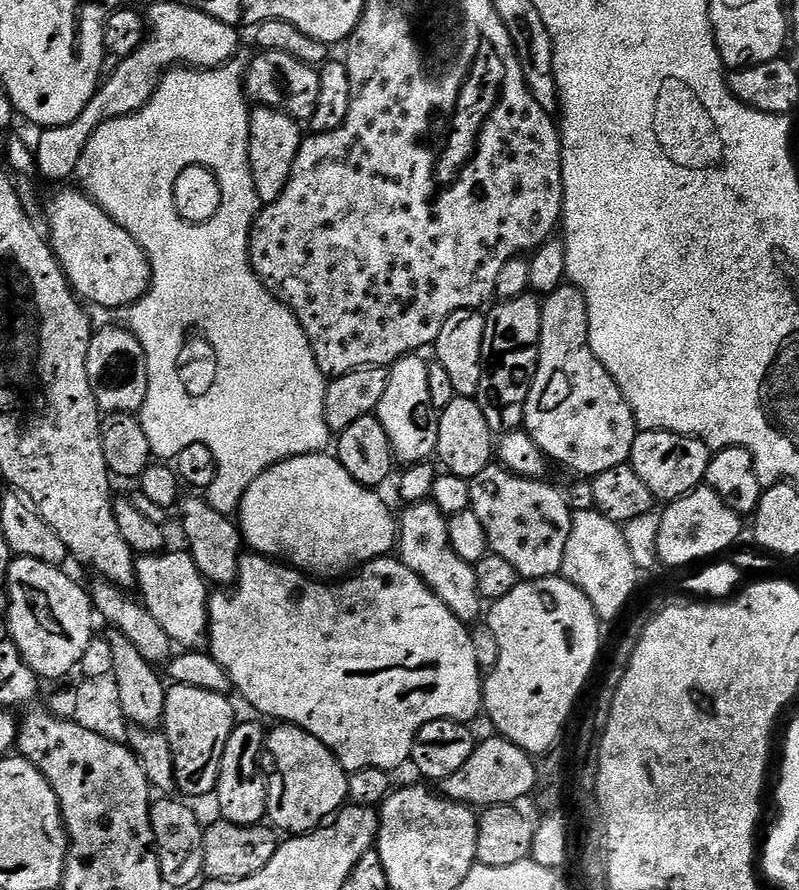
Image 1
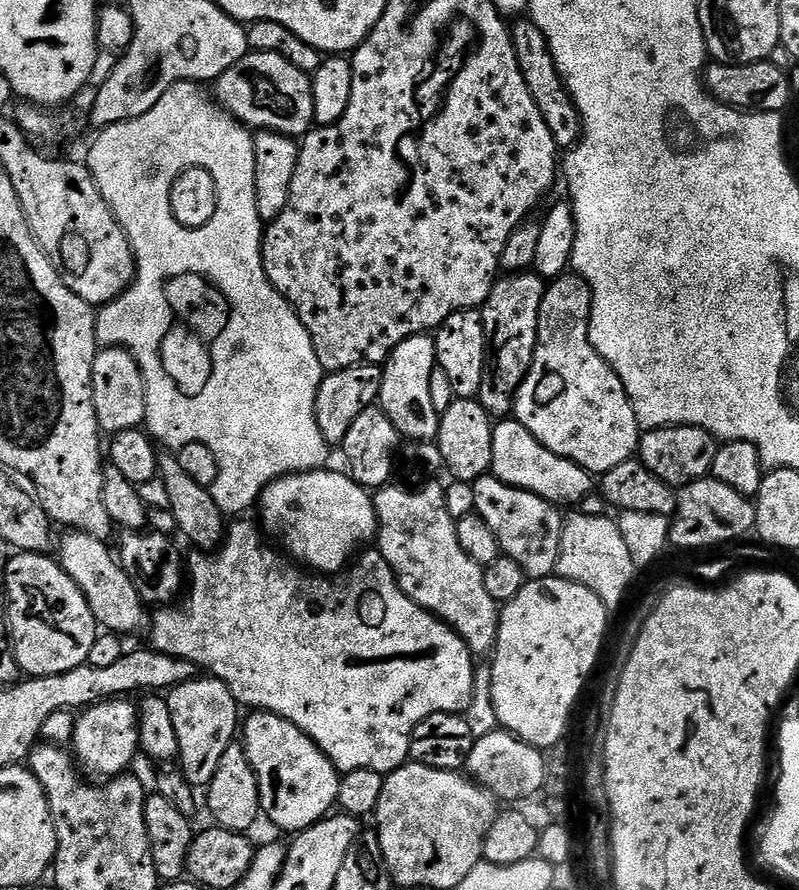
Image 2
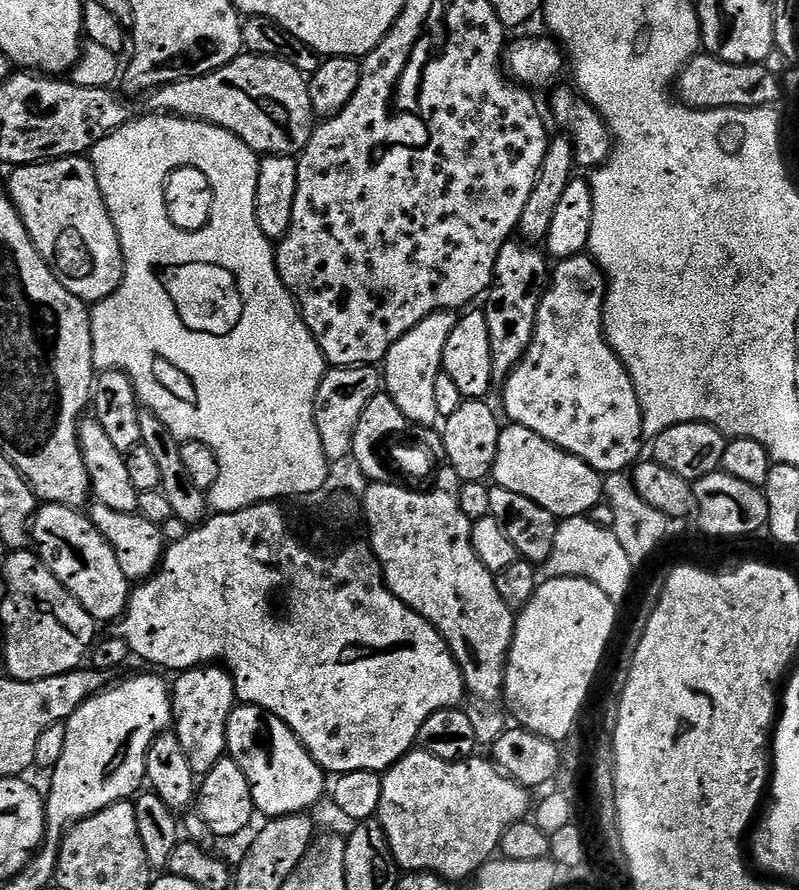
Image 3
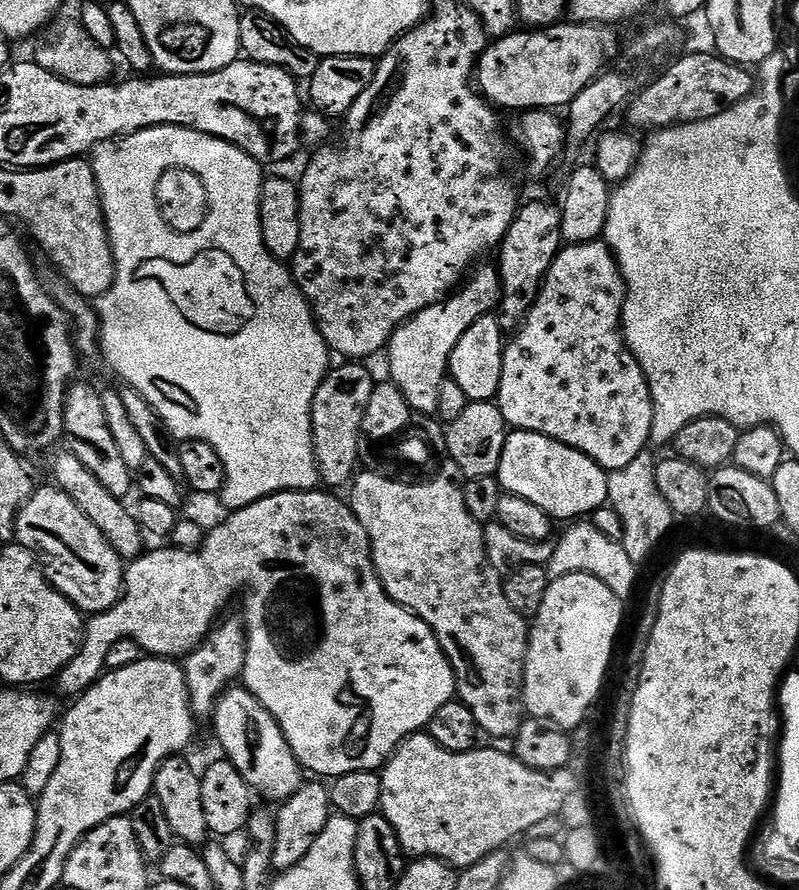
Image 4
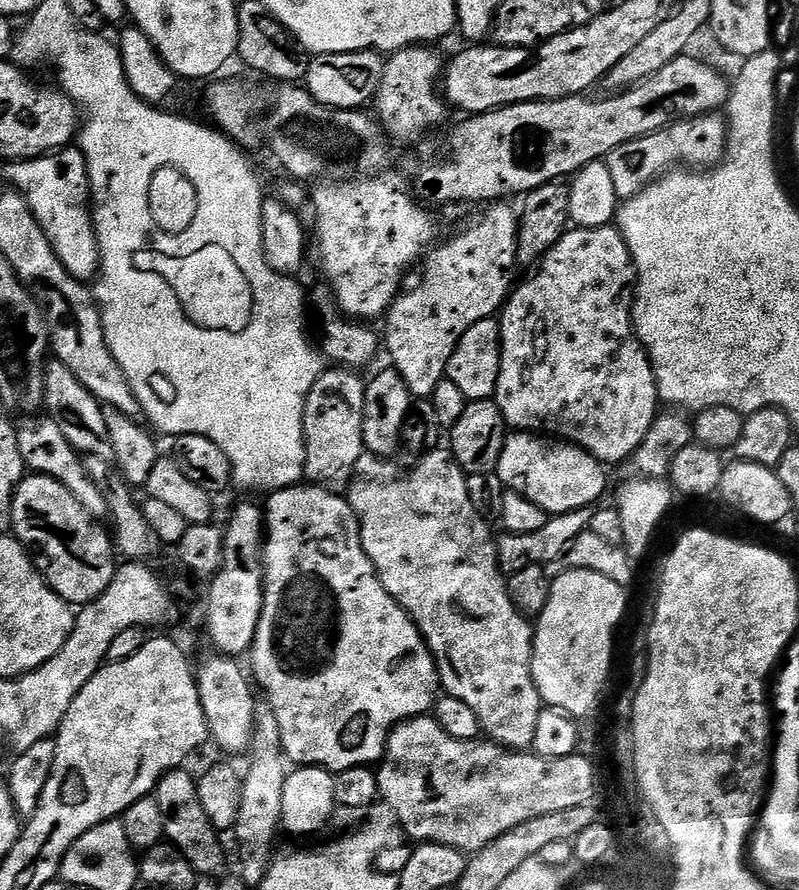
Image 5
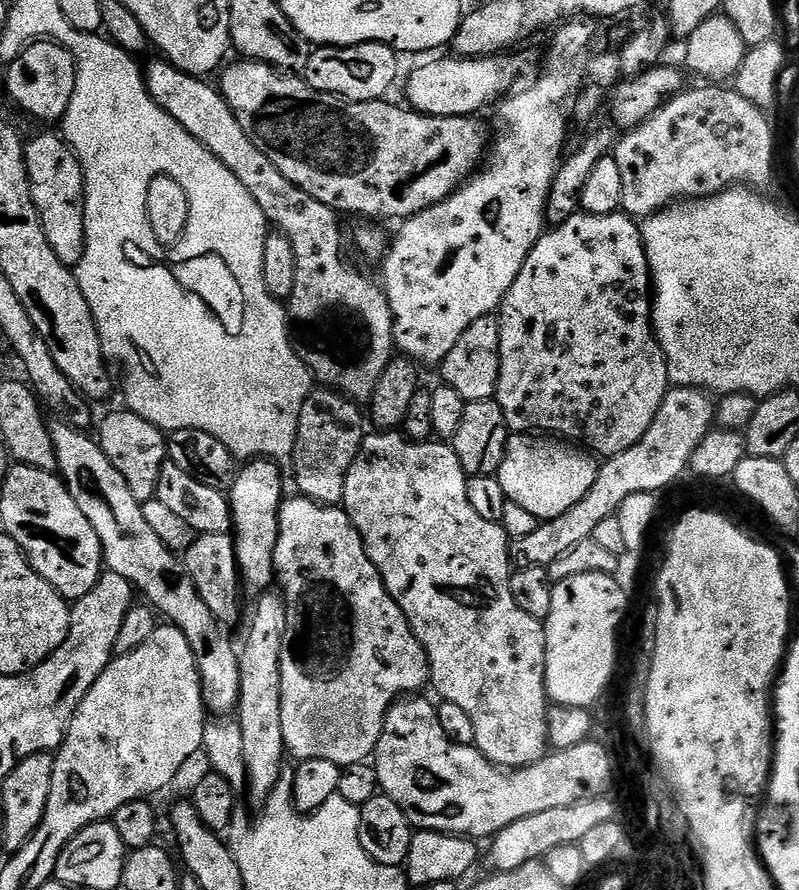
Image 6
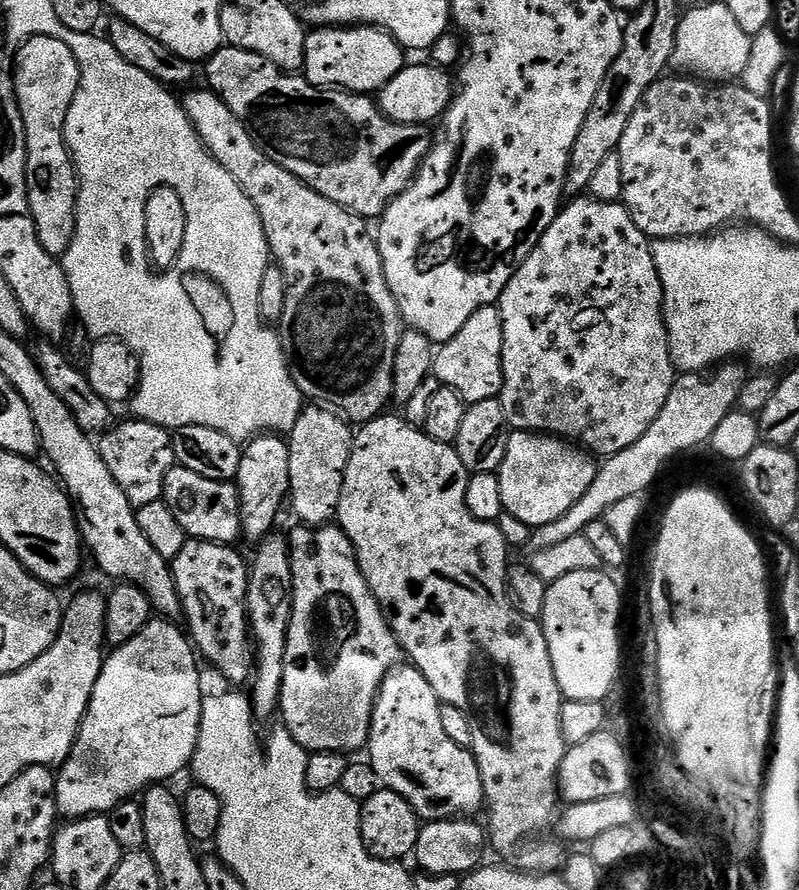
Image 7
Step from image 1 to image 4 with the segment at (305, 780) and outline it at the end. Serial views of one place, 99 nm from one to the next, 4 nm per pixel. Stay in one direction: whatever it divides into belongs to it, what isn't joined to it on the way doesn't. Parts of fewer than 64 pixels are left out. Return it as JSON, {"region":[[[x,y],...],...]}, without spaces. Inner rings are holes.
{"region":[[[233,686],[227,692],[223,692],[220,695],[220,701],[216,703],[216,711],[212,713],[210,724],[211,727],[216,727],[216,740],[220,743],[221,750],[224,751],[221,753],[240,771],[242,778],[253,793],[260,795],[261,792],[268,800],[283,802],[289,800],[300,789],[302,783],[300,763],[290,750],[276,719],[248,693],[247,688]]]}

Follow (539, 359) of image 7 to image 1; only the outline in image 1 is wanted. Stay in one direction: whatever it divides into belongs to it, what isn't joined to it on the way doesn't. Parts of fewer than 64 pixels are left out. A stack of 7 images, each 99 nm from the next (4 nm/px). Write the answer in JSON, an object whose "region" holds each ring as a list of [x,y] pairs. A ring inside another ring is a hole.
{"region":[[[565,282],[543,297],[540,309],[542,310],[540,361],[526,402],[523,431],[527,432],[528,437],[543,450],[549,461],[556,463],[557,460],[562,467],[576,472],[572,474],[580,478],[595,478],[606,470],[614,470],[614,466],[629,463],[638,431],[636,419],[622,390],[616,385],[606,366],[598,362],[590,346],[586,298],[582,298],[577,288]]]}

